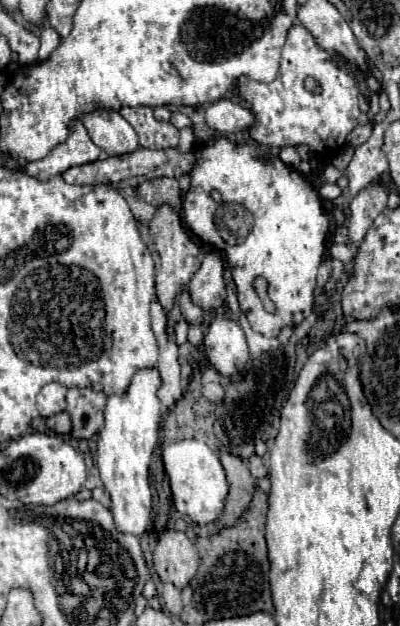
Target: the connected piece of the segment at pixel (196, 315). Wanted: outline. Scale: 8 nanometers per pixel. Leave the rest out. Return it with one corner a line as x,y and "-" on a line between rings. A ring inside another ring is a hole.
181,293
179,297
179,307
181,307
181,313
183,317
189,321
189,325
201,325
203,323
203,311
191,303
191,297
189,293

